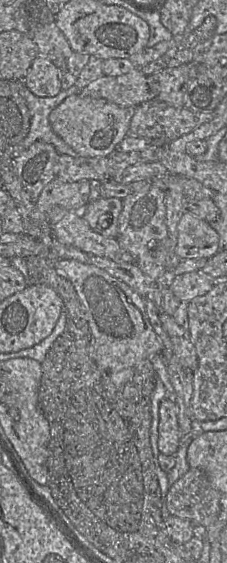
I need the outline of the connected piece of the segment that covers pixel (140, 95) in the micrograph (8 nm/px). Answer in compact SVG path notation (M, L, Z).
M133 68L119 76L103 75L78 89L79 95L101 98L120 107L133 109L142 102L152 99L152 93L140 68Z

